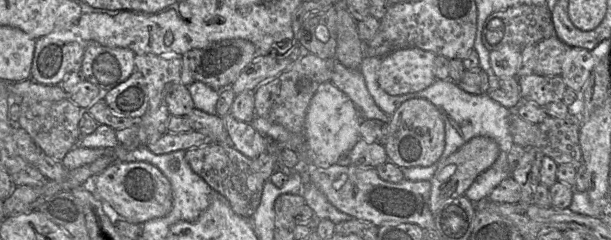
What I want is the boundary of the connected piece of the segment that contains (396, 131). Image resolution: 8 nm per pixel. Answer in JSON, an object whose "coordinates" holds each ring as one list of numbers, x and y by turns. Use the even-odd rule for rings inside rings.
{"coordinates":[[413,98,403,102,390,116,383,146,388,160,400,168,428,167,437,163,445,148,442,114,427,99]]}

